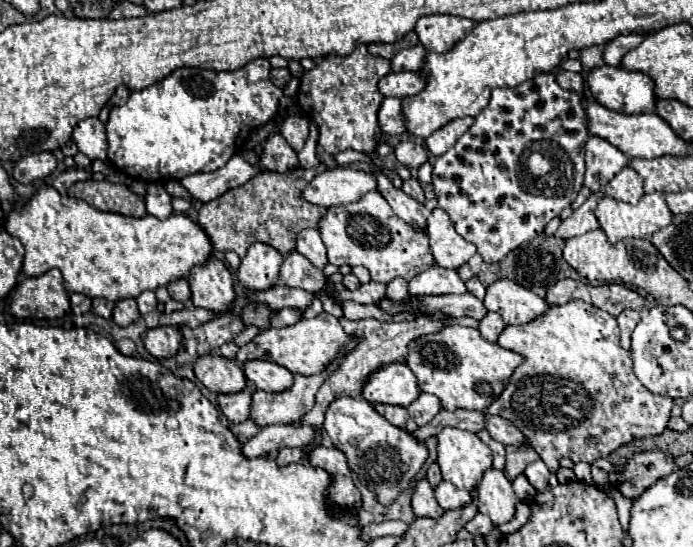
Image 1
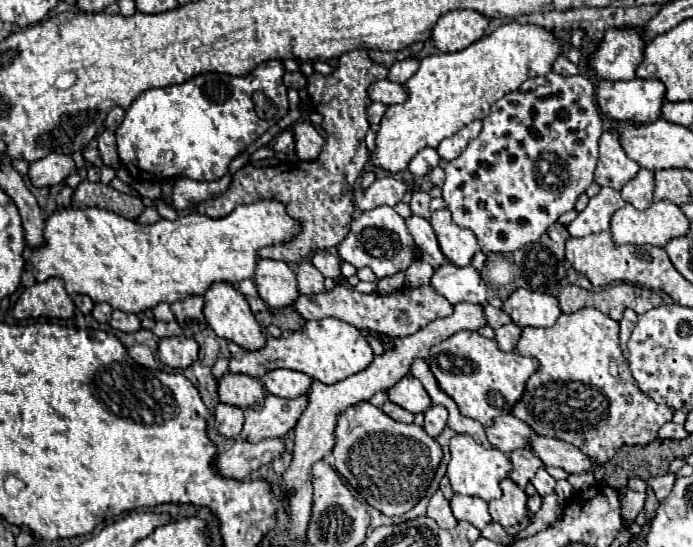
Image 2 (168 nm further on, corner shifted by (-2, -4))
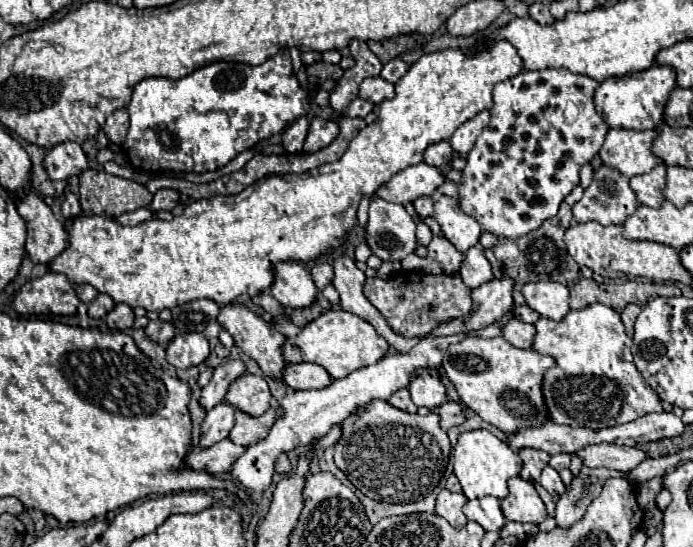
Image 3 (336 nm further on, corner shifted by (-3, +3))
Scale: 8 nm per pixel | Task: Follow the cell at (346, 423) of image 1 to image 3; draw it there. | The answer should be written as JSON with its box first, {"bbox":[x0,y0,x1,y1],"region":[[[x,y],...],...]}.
{"bbox":[335,400,451,504],"region":[[[377,400],[371,402],[365,410],[357,410],[357,414],[351,414],[343,426],[343,436],[335,444],[335,464],[341,472],[347,474],[349,482],[361,490],[365,496],[389,504],[405,504],[425,498],[435,490],[439,480],[445,474],[451,444],[447,438],[447,432],[439,426],[439,414],[429,412],[427,416],[409,414],[399,408],[393,408],[389,402]]]}

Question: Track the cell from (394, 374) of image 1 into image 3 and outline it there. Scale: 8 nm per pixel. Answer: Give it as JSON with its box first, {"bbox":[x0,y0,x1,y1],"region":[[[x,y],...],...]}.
{"bbox":[409,370,449,410],"region":[[[423,370],[421,374],[417,374],[417,378],[409,384],[409,392],[417,406],[425,406],[429,410],[439,408],[449,400],[441,378],[431,374],[429,370]]]}

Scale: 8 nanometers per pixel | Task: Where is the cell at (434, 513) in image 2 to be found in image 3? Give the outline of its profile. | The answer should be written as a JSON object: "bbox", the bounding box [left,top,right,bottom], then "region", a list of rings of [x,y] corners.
{"bbox":[435,490,467,528],"region":[[[441,490],[437,496],[437,506],[435,512],[445,518],[453,528],[463,528],[467,524],[467,518],[463,514],[463,504],[467,502],[465,494],[455,494],[449,490]]]}

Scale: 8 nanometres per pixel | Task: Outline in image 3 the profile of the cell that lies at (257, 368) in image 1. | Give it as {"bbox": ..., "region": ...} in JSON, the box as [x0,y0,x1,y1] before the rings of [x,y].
{"bbox":[283,364,333,390],"region":[[[287,364],[283,370],[283,382],[293,390],[321,390],[327,388],[333,378],[319,364]]]}

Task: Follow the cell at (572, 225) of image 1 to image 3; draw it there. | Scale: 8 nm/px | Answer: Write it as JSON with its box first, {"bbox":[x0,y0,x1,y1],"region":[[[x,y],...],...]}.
{"bbox":[573,164,639,226],"region":[[[601,164],[593,172],[593,182],[589,184],[589,188],[585,188],[583,198],[573,206],[573,216],[577,222],[597,220],[603,226],[611,226],[611,224],[623,224],[627,216],[631,216],[637,210],[637,206],[639,206],[639,200],[637,200],[637,194],[629,186],[629,178],[615,168]]]}

